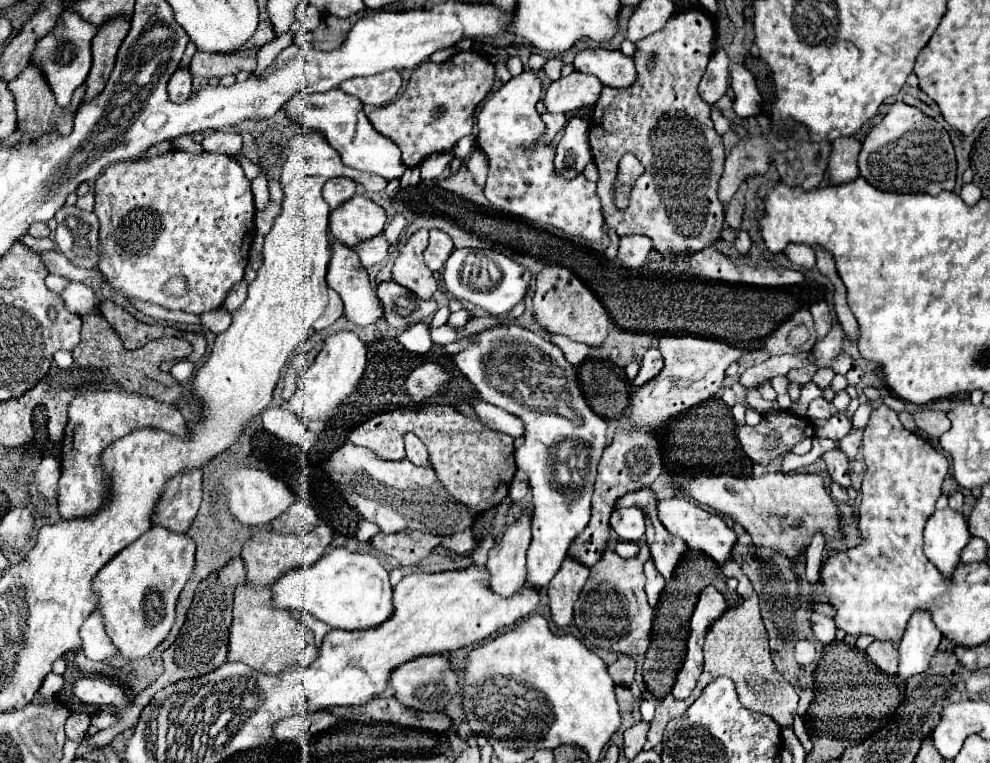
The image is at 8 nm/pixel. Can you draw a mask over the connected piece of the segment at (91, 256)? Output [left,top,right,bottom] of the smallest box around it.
[55,206,99,268]

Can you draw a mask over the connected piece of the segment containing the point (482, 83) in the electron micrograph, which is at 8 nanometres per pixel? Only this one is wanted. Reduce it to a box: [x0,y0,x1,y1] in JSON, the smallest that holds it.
[367,50,493,168]

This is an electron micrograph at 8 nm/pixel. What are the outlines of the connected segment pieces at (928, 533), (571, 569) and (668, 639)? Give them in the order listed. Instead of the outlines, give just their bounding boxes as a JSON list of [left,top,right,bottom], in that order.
[[925,508,971,578],[547,558,589,628],[643,552,725,698]]

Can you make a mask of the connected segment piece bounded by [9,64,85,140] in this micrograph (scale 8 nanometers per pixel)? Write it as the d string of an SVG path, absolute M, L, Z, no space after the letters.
M29 64L15 80L9 82L9 90L11 90L11 94L15 96L15 102L17 102L19 130L33 140L33 138L39 138L41 134L45 134L49 130L57 130L61 136L69 134L69 130L73 128L73 118L75 118L77 106L81 104L81 98L85 95L85 84L82 84L74 91L71 104L67 108L61 108L61 106L57 106L57 102L53 98L53 92L49 90L41 70L37 66Z

